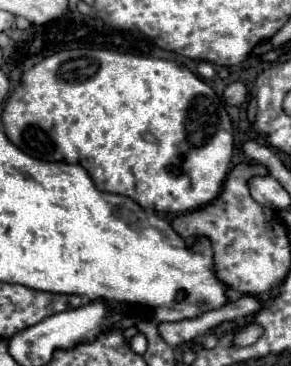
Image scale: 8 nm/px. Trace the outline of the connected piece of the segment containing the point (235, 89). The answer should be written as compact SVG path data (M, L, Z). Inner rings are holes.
M241 81L231 83L231 85L225 89L225 99L227 99L227 103L241 103L241 101L245 101L245 97L247 97L247 89L245 89L245 85L243 85Z

